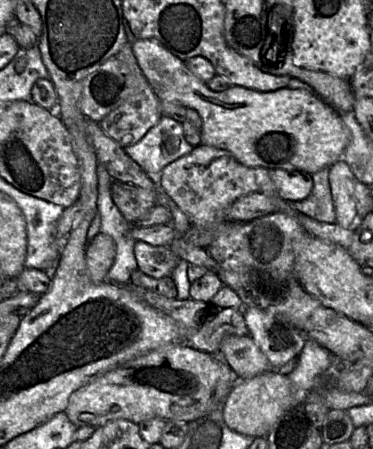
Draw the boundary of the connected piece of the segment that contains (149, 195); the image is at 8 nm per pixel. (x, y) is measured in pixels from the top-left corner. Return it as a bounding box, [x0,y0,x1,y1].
[111,180,157,225]

